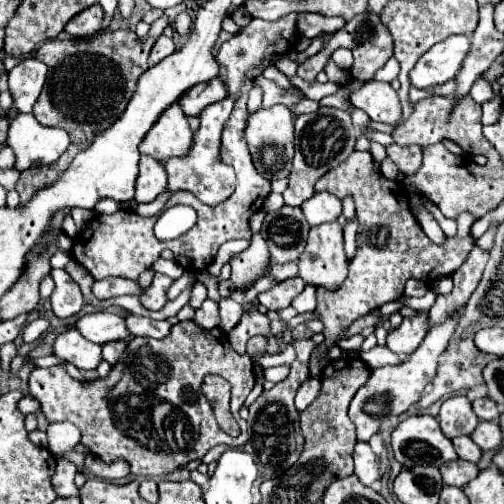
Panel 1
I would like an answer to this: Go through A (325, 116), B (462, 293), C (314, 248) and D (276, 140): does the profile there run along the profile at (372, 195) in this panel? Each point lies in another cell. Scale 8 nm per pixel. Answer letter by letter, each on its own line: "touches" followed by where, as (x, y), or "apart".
A: touches (332, 168)
B: touches (464, 260)
C: touches (340, 283)
D: apart

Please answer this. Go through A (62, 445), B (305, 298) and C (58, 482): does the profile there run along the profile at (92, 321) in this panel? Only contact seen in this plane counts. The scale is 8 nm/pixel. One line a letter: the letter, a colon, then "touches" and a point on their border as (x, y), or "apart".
A: apart
B: apart
C: apart

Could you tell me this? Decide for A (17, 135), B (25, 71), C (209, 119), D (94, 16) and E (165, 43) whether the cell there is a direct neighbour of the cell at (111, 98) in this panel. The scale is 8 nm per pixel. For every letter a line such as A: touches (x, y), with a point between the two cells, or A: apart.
A: touches (49, 126)
B: touches (45, 78)
C: apart
D: touches (87, 36)
E: touches (151, 48)

